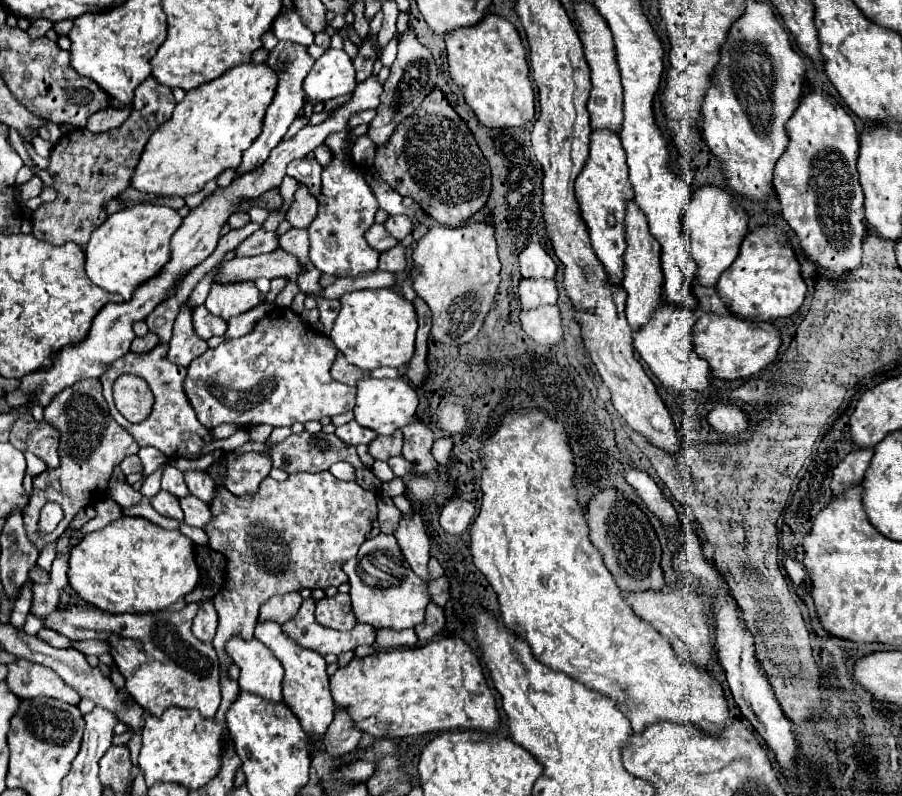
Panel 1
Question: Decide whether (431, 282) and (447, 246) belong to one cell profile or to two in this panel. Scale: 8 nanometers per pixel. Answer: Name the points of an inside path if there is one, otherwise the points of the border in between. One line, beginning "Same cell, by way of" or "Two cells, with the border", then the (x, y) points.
Same cell, by way of (434, 269)

